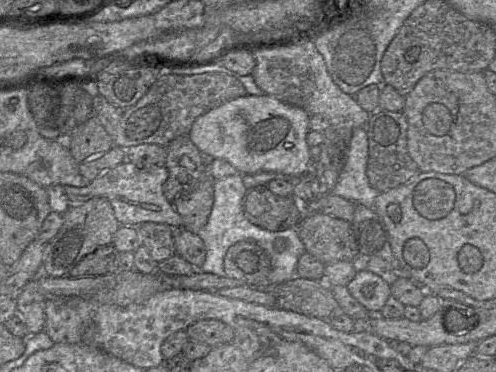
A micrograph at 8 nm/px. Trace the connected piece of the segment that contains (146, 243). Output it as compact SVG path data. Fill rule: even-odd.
M145 222L136 228L141 239L141 246L147 248L157 263L175 254L172 227L162 223Z

